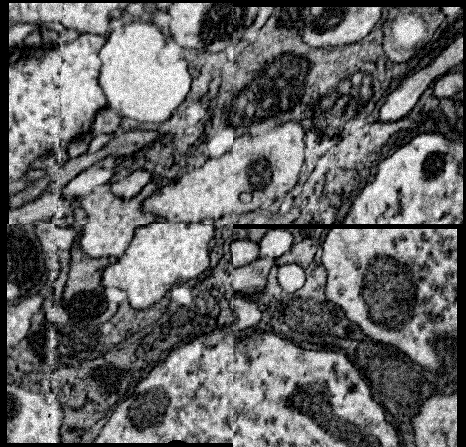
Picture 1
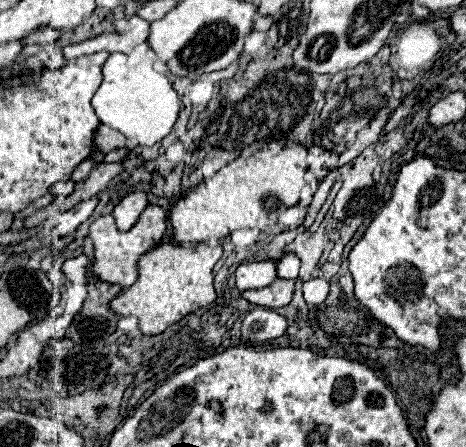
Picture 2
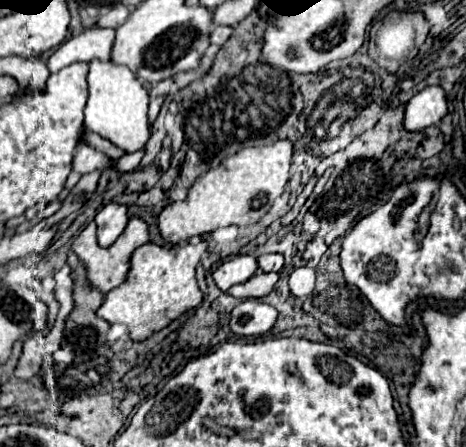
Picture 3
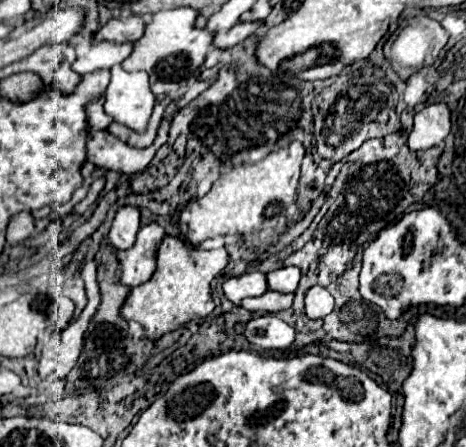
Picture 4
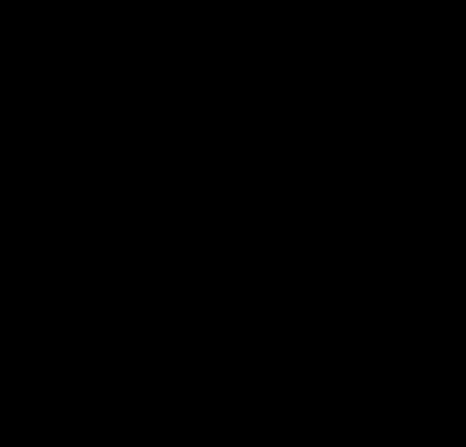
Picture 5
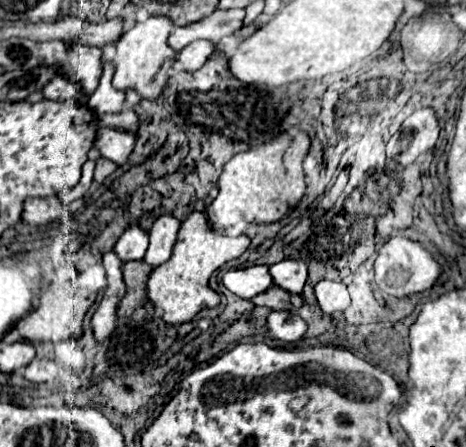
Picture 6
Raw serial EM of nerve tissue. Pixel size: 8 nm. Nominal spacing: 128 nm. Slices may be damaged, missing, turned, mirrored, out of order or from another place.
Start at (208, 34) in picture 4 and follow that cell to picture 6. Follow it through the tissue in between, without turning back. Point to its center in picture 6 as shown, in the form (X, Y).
(142, 58)

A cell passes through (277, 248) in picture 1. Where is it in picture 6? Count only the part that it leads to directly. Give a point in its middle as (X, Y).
(290, 274)

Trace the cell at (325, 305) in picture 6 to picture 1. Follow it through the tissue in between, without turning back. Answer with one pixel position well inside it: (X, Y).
(292, 277)

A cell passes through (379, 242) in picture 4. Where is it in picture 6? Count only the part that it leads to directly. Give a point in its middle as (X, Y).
(404, 266)

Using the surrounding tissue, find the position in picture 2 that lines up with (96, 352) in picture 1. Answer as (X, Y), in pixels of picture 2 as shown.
(102, 377)

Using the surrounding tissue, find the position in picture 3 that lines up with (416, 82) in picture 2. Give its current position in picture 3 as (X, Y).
(398, 70)

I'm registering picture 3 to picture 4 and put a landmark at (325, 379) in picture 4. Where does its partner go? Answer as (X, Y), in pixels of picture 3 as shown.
(317, 366)

